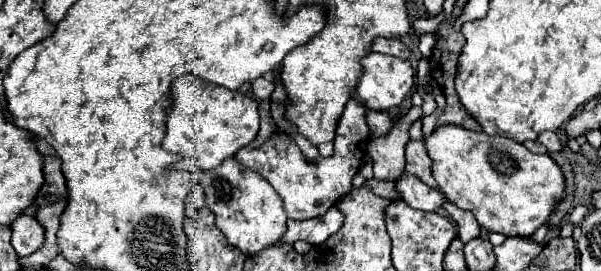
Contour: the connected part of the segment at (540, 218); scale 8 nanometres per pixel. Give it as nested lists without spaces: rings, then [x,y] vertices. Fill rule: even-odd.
[[[461,126],[435,128],[427,138],[433,176],[447,200],[475,214],[489,232],[529,238],[539,230],[565,198],[565,176],[547,154],[533,154],[517,140],[471,132]]]

